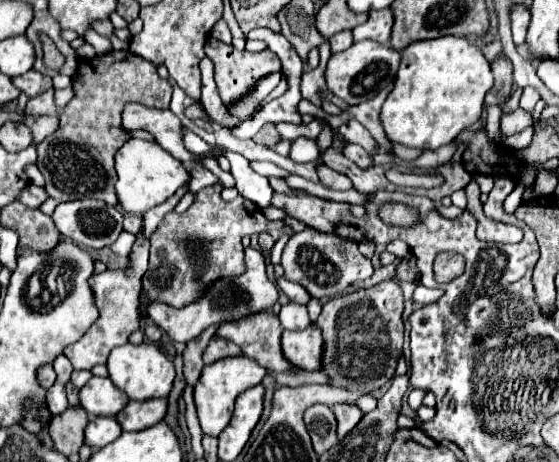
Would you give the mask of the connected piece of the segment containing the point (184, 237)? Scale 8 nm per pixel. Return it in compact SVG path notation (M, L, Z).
M221 183L201 189L195 195L193 205L185 213L167 213L157 229L151 233L149 269L143 275L143 289L147 301L139 305L143 317L153 301L167 303L181 309L205 295L205 291L223 277L239 277L245 273L241 237L261 233L273 227L261 213L261 209L245 197L237 197L231 203L221 199Z

